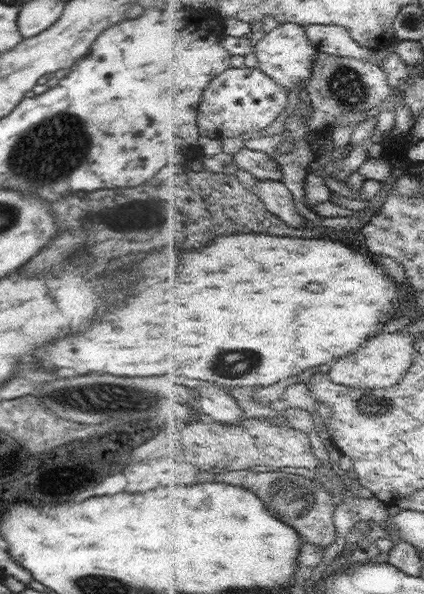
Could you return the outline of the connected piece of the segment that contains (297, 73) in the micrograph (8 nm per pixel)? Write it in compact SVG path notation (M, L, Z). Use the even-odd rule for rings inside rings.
M297 23L279 24L270 33L264 35L256 45L256 49L260 68L288 90L288 95L296 99L298 91L307 89L310 85L315 61L320 51L313 41L310 41L306 26Z

